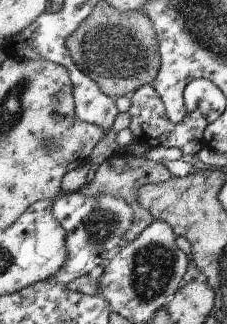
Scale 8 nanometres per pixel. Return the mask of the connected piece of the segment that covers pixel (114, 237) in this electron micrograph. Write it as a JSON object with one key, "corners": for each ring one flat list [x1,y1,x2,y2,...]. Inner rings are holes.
{"corners":[[79,192,61,193,54,201,51,212,65,230,67,255,62,269,48,280,65,286,106,265,111,256,123,245,123,236,129,231,134,214,129,204,121,198,100,195,100,198,95,199]]}

